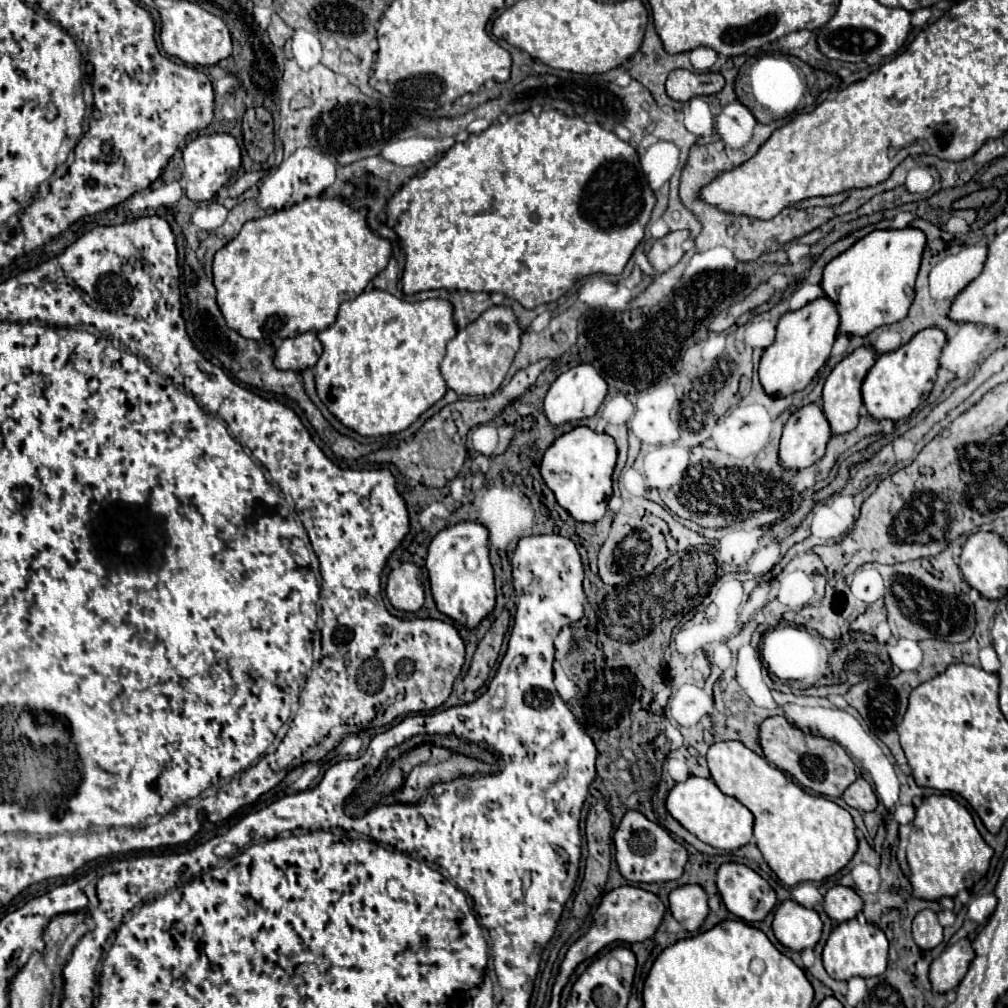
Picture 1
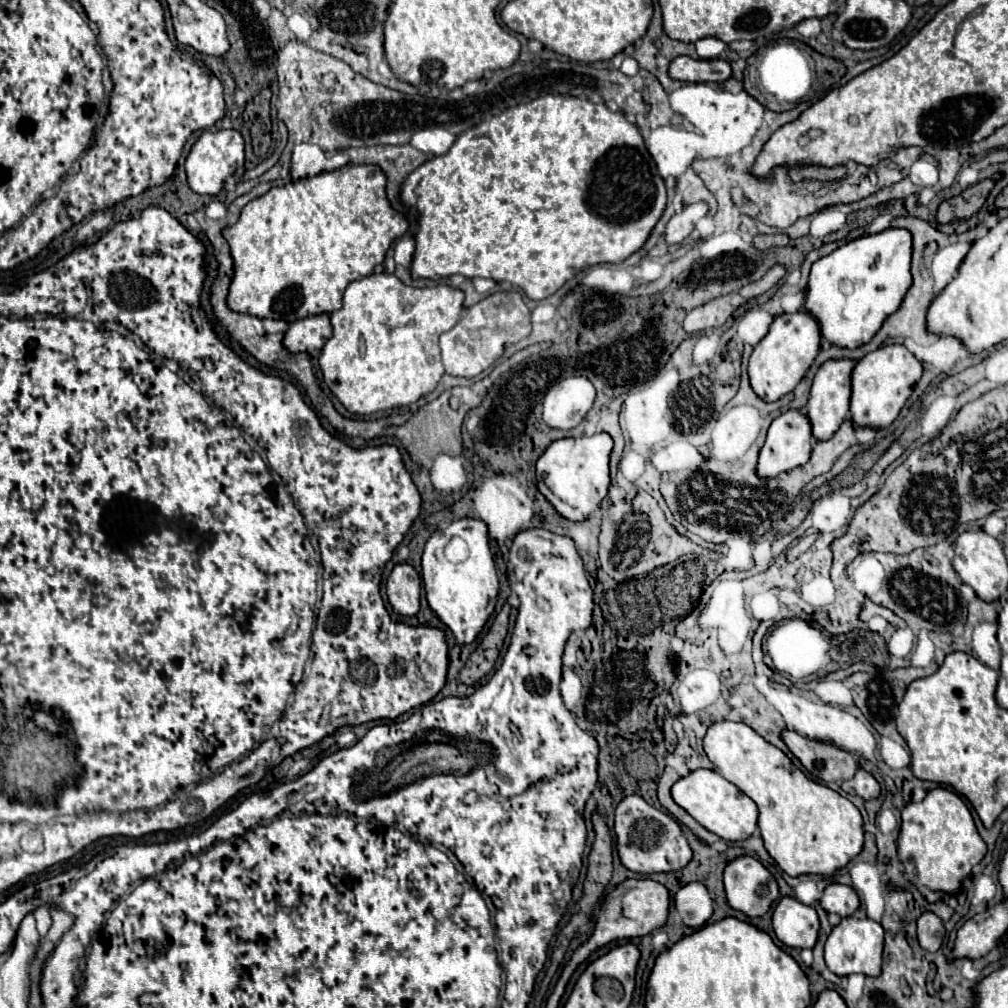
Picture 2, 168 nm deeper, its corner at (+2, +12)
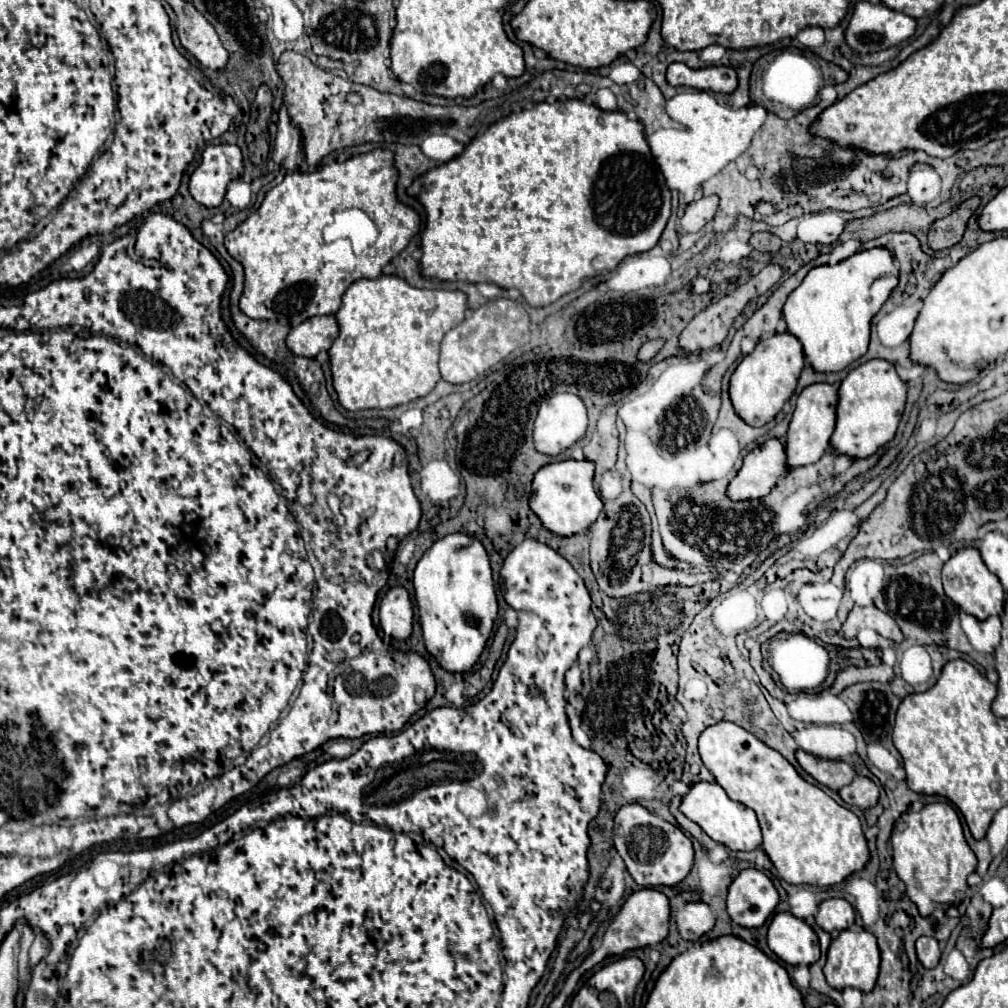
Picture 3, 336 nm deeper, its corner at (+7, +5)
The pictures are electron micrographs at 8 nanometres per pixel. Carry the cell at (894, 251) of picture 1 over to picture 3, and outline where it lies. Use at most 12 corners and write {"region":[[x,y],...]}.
{"region":[[891,252],[813,268],[781,310],[815,372],[867,352]]}

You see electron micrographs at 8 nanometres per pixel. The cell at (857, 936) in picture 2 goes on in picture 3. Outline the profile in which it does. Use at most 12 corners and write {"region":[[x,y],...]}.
{"region":[[843,930],[825,972],[839,992],[871,992],[879,976],[877,940]]}

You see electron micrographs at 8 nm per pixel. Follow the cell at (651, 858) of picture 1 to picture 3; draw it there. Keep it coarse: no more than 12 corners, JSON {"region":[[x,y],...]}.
{"region":[[641,804],[617,812],[613,842],[643,888],[693,866],[683,830]]}

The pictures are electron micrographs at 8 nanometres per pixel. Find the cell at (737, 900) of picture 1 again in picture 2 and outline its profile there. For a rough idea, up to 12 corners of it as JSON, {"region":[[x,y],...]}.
{"region":[[748,855],[726,865],[730,907],[762,917],[780,895],[774,875]]}

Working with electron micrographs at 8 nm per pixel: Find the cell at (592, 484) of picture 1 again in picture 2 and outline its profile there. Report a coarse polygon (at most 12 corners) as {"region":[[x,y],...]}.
{"region":[[612,437],[552,441],[540,493],[584,521],[608,493]]}

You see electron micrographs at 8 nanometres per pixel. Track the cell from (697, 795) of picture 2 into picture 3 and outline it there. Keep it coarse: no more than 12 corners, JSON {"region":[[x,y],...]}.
{"region":[[695,784],[681,812],[729,850],[761,846],[751,808],[719,784]]}

